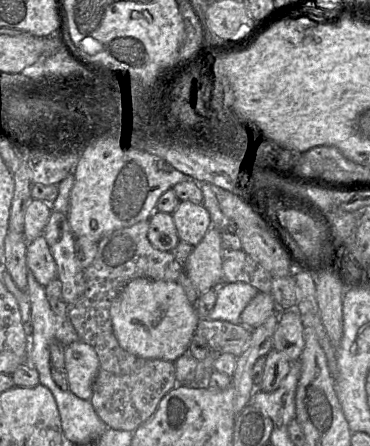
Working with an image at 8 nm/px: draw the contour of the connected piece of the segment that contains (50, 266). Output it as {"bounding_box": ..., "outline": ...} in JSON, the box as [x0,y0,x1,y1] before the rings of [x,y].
{"bounding_box":[26,235,57,287],"outline":[[[43,235],[27,243],[26,264],[43,287],[57,278],[56,262]]]}

